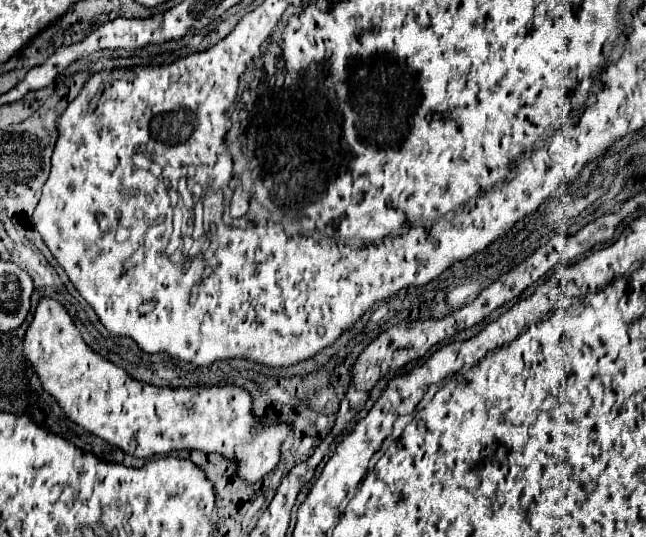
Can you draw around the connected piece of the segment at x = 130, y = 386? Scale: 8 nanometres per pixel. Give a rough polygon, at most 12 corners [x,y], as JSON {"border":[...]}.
{"border":[[42,299],[26,359],[66,415],[134,457],[222,453],[258,483],[290,425],[244,387],[154,387]]}

